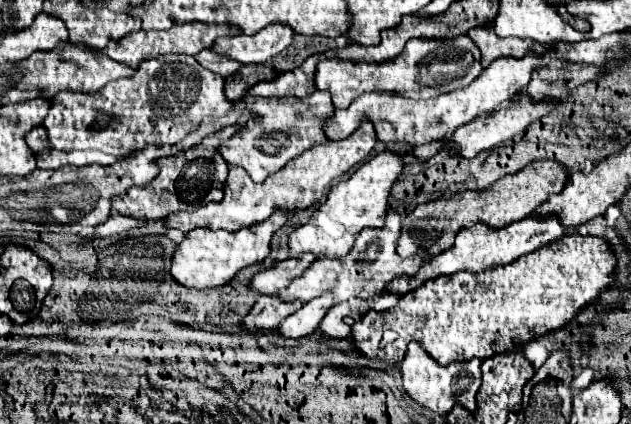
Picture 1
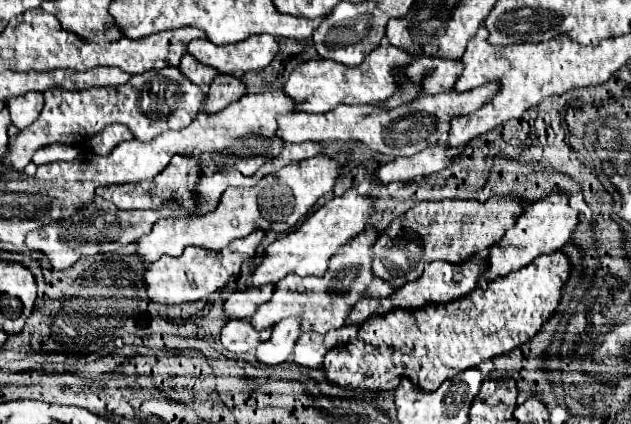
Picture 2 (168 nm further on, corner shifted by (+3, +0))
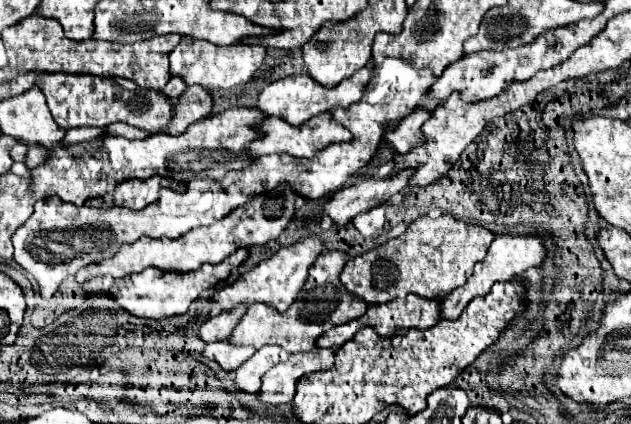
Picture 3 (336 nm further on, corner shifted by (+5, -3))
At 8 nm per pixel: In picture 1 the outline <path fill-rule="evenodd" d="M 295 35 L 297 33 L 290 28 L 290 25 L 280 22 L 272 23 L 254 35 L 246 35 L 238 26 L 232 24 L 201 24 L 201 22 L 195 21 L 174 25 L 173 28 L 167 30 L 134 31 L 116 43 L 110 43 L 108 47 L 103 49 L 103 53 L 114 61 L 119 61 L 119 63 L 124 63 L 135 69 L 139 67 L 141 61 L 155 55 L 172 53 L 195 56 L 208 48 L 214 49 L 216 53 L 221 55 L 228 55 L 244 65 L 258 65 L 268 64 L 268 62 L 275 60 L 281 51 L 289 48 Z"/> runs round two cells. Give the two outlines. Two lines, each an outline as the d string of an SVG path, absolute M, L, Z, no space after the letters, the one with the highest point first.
M195 21L174 25L173 28L167 30L134 31L116 43L110 43L108 47L103 49L103 53L114 59L114 61L119 61L119 63L124 63L137 69L140 62L149 57L168 53L195 56L202 50L213 47L218 37L237 36L240 34L243 34L242 30L232 24L201 24L201 22Z
M272 23L254 35L218 37L214 42L216 53L228 55L244 65L268 64L284 49L289 48L297 35L290 25Z

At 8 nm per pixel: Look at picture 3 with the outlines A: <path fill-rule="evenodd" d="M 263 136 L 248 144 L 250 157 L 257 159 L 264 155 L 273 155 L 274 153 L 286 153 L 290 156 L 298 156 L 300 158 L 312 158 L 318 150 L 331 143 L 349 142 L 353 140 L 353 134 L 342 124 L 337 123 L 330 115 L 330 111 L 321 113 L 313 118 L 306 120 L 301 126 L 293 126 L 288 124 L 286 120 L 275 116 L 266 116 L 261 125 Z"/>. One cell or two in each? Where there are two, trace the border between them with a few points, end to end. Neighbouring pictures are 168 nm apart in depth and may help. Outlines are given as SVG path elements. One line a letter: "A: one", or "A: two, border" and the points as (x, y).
A: one

